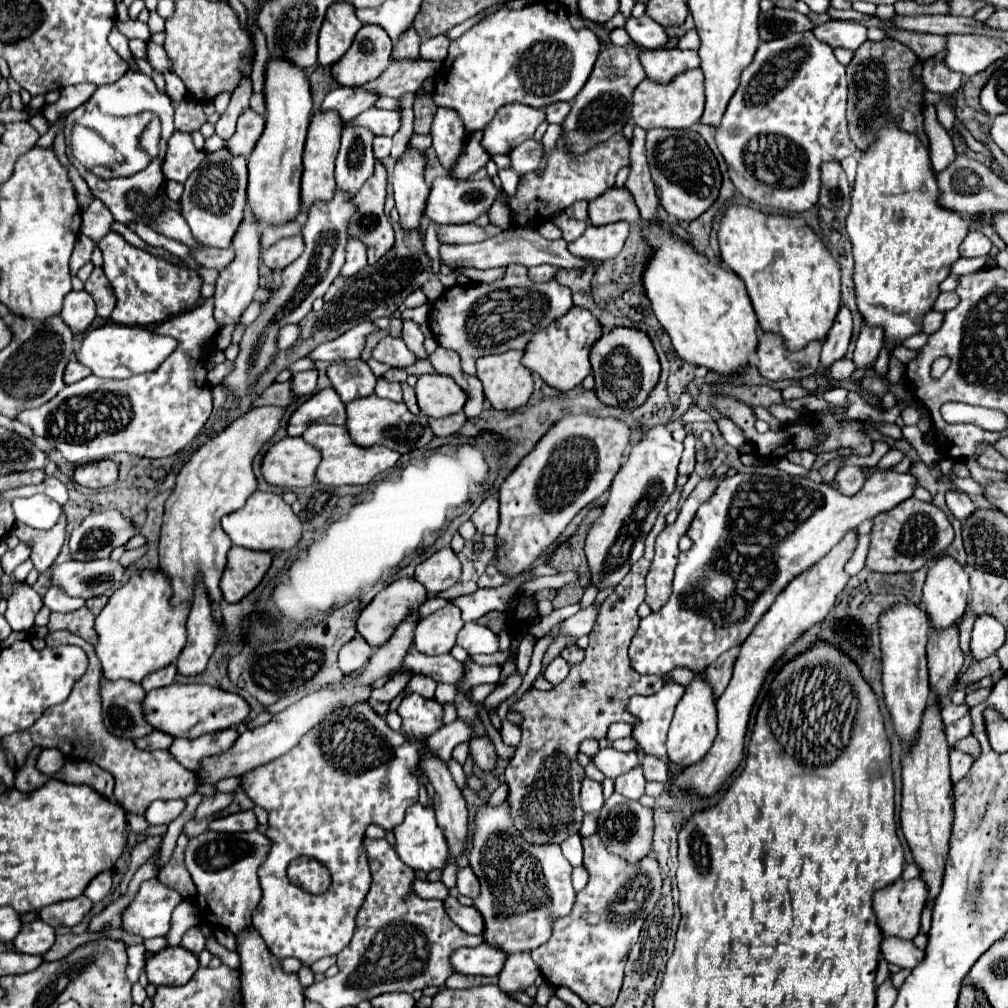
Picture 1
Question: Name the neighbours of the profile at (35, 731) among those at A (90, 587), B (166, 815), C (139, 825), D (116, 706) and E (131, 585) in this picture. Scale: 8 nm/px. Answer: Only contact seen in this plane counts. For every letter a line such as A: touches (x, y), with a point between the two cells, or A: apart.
A: apart
B: touches (161, 800)
C: touches (134, 812)
D: touches (102, 715)
E: touches (99, 661)

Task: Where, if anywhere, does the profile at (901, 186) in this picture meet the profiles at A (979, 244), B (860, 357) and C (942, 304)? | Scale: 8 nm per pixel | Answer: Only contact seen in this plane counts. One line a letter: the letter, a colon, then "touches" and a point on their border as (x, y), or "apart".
A: touches (960, 244)
B: touches (879, 327)
C: touches (934, 300)

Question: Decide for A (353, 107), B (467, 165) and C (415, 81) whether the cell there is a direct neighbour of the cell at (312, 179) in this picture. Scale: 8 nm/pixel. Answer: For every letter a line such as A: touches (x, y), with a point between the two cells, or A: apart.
A: touches (335, 114)
B: apart
C: apart

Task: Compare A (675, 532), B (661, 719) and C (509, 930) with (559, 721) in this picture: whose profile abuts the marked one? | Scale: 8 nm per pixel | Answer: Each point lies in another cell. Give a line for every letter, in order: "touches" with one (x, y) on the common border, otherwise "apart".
A: touches (651, 561)
B: touches (640, 695)
C: touches (522, 834)

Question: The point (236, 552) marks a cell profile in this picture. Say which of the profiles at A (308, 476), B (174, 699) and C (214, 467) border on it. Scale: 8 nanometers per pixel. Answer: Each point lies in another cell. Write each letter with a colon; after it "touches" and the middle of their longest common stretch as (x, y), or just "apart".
A: apart
B: apart
C: touches (222, 573)

